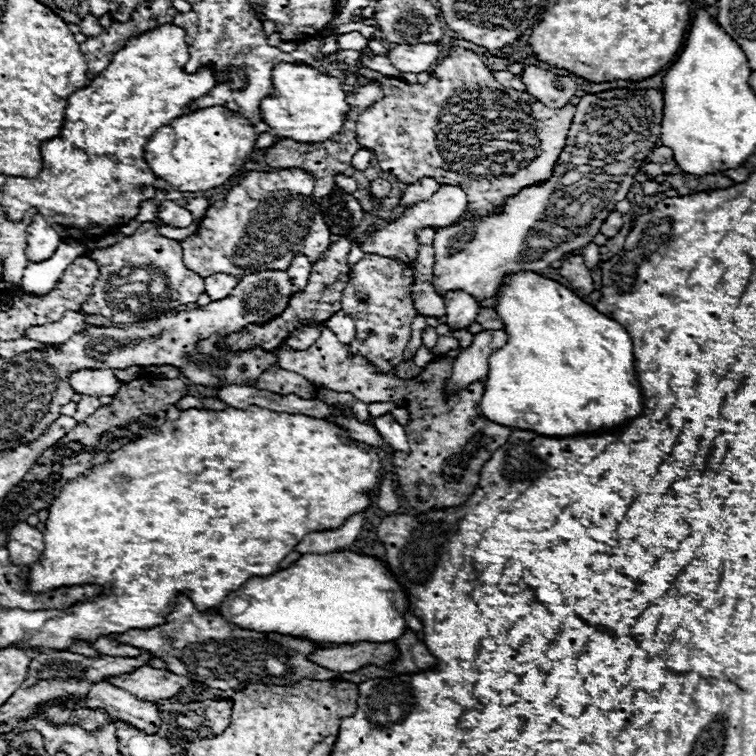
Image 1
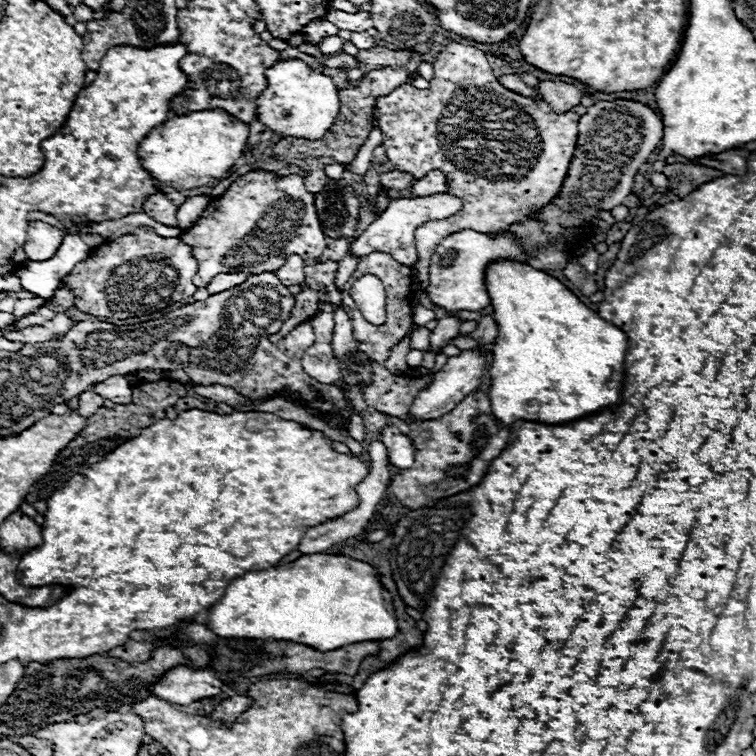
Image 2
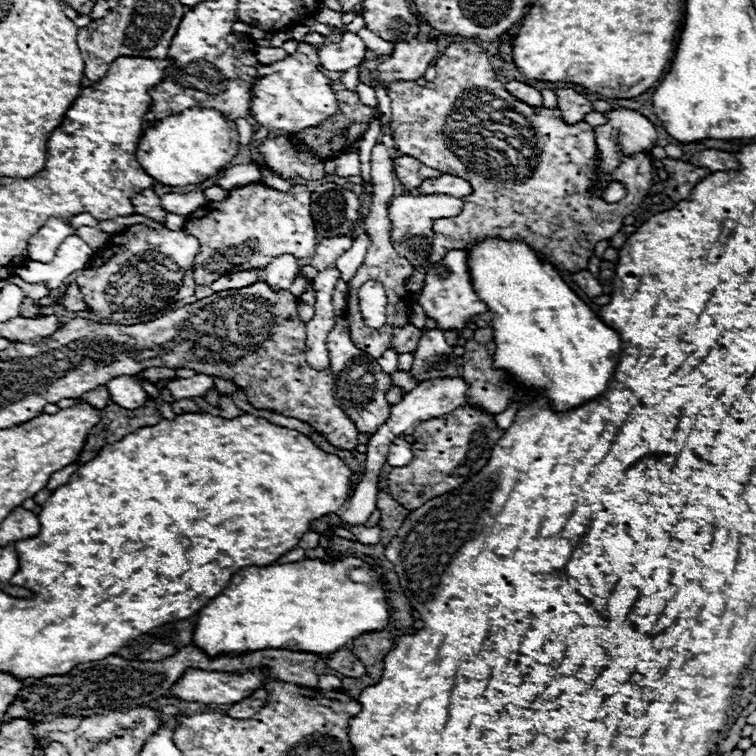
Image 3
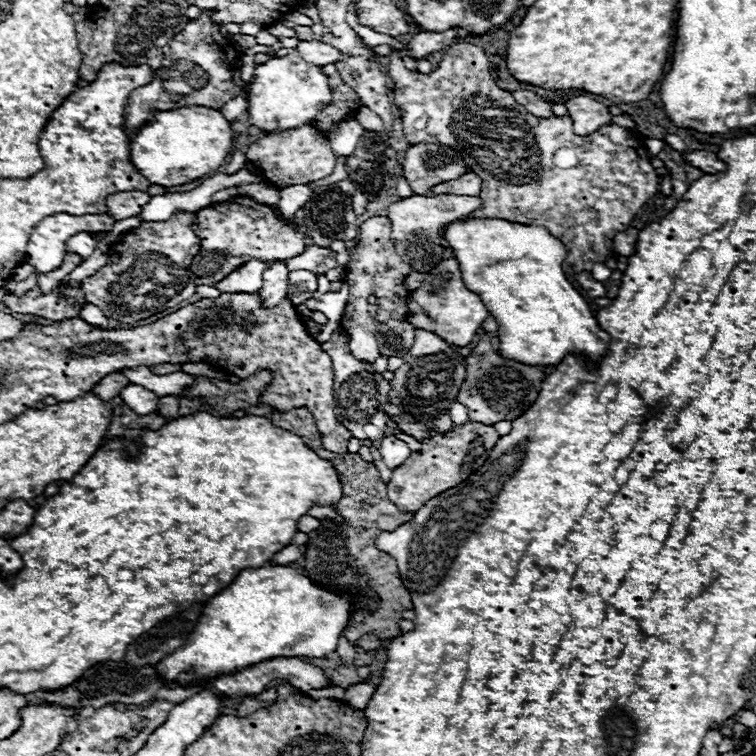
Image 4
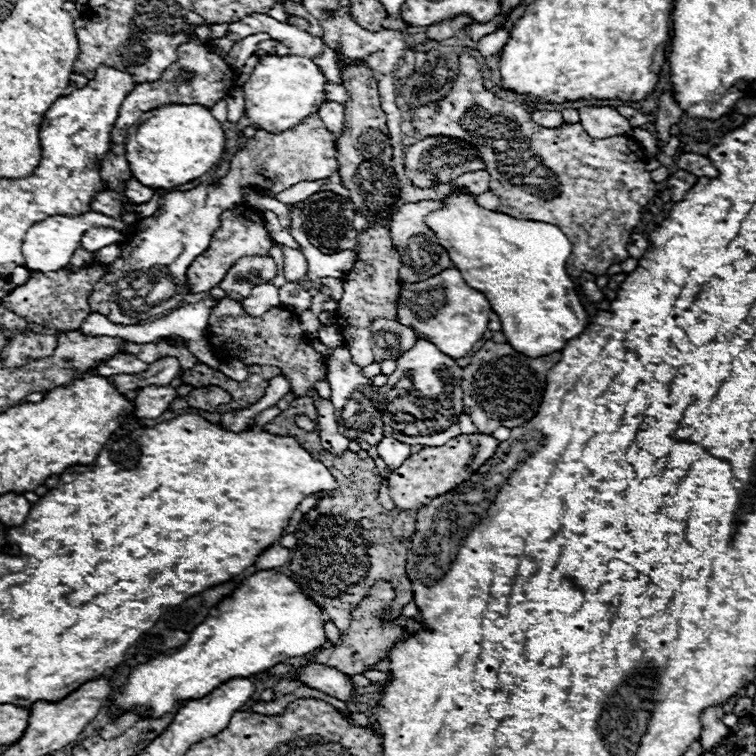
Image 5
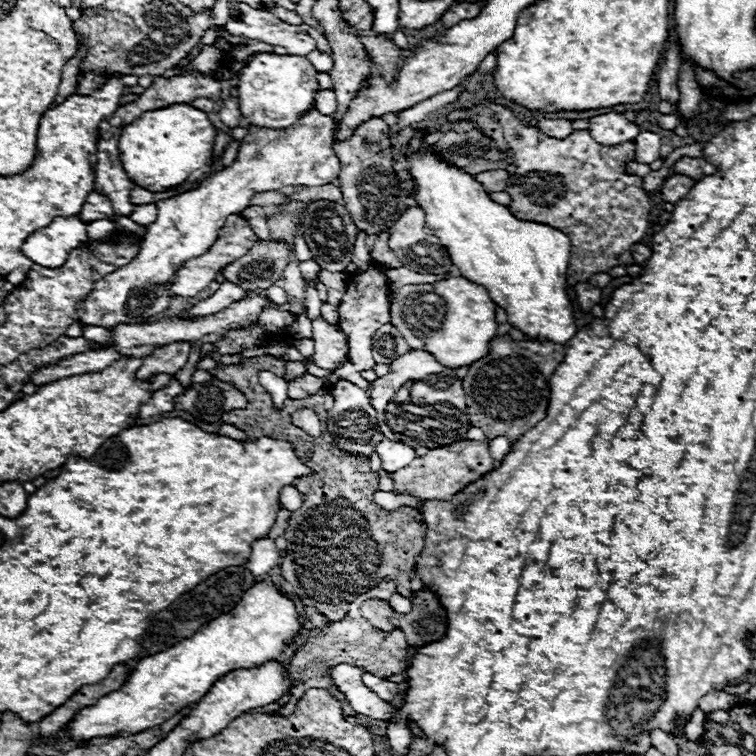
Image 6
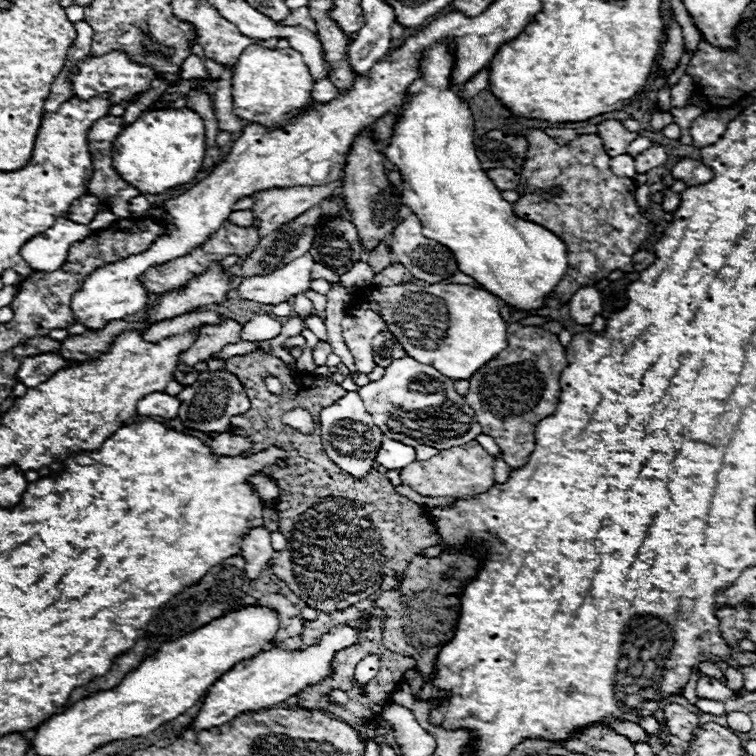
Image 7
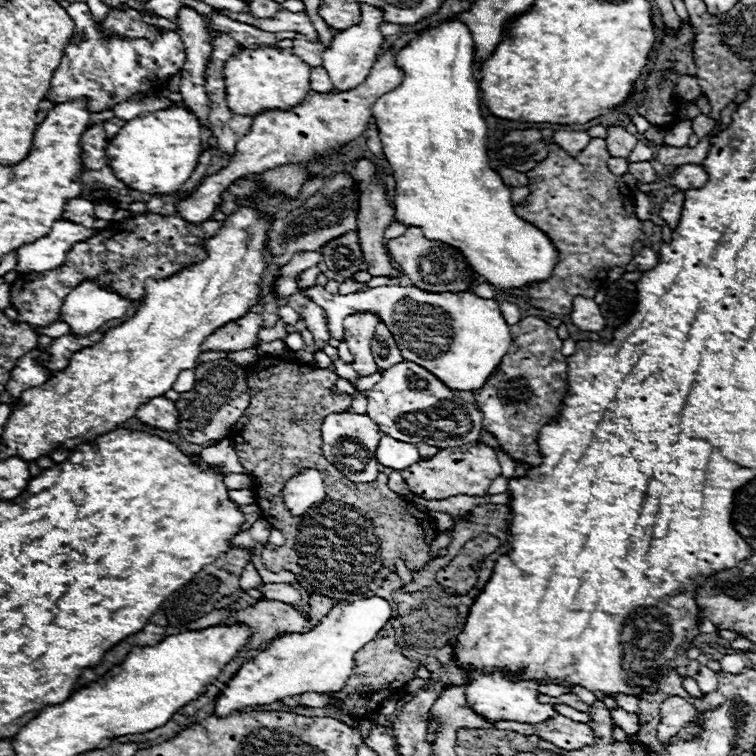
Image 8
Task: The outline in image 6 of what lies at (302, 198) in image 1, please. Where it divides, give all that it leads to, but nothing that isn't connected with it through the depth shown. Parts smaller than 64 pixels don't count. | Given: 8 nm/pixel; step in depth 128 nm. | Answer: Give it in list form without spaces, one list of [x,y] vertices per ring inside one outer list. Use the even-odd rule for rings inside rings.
[[[234,214],[234,216],[228,216],[226,218],[226,224],[222,228],[222,232],[218,234],[218,240],[214,242],[214,248],[210,248],[206,254],[198,256],[198,260],[190,260],[186,262],[174,276],[172,284],[170,284],[170,290],[178,296],[196,296],[198,292],[202,292],[204,288],[208,288],[208,284],[216,278],[216,274],[220,274],[224,270],[224,266],[232,264],[234,260],[238,260],[240,256],[244,256],[254,244],[258,242],[258,236],[254,234],[254,230],[250,228],[248,220],[242,218],[240,214]]]

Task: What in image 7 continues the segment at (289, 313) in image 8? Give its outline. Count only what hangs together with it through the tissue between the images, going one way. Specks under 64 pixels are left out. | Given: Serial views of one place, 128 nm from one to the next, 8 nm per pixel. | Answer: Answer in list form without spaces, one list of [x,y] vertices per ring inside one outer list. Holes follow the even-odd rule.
[[[306,252],[304,256],[292,260],[286,268],[276,270],[280,272],[280,276],[274,276],[276,272],[272,272],[268,276],[246,278],[238,286],[238,296],[242,300],[252,300],[260,304],[278,304],[282,300],[288,302],[292,296],[310,290],[311,267],[314,263],[314,258]],[[406,284],[406,286],[380,286],[374,290],[370,306],[382,314],[388,330],[398,336],[398,342],[406,350],[408,356],[422,364],[430,364],[440,370],[444,376],[452,380],[468,380],[486,360],[498,356],[508,340],[506,340],[506,322],[502,320],[498,308],[500,300],[484,288],[474,288],[466,284]]]

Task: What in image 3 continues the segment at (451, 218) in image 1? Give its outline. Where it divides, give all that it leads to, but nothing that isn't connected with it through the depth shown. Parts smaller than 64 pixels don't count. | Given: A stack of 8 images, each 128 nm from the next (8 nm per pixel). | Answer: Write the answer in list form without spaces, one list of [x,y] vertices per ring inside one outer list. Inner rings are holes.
[[[446,194],[396,196],[388,206],[388,218],[392,224],[392,230],[390,230],[392,246],[398,250],[398,254],[402,258],[410,260],[412,266],[426,266],[426,260],[430,256],[430,244],[432,244],[432,222],[438,218],[458,216],[458,212],[462,212],[462,206],[464,206],[464,202],[460,198],[446,196]],[[360,234],[358,238],[354,238],[352,248],[336,262],[336,268],[340,270],[341,278],[345,282],[349,282],[354,276],[354,272],[358,270],[366,256],[368,246],[370,246],[370,238],[366,234]]]

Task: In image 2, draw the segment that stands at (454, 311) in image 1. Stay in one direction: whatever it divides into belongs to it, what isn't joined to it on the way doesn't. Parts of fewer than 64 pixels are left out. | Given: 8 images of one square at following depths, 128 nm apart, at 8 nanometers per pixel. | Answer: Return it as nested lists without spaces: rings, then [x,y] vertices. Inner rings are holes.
[[[446,316],[446,318],[438,320],[438,326],[430,334],[430,350],[438,350],[438,348],[446,346],[458,334],[460,324],[462,322],[456,316]]]

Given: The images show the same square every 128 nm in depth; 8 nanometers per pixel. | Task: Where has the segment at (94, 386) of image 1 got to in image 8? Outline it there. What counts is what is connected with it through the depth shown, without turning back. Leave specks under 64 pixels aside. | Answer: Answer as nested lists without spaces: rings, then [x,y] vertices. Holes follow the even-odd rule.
[[[164,396],[152,398],[150,402],[142,404],[136,412],[136,416],[160,430],[176,430],[176,420],[178,420],[178,410],[176,404]]]

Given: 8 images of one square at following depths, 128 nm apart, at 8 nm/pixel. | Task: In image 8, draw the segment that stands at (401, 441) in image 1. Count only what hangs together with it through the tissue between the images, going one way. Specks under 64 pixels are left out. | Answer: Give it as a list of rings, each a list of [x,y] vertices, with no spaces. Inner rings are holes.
[[[382,436],[376,450],[376,460],[386,468],[402,470],[402,468],[408,468],[410,464],[416,464],[420,460],[420,454],[414,444],[400,442],[390,436]]]

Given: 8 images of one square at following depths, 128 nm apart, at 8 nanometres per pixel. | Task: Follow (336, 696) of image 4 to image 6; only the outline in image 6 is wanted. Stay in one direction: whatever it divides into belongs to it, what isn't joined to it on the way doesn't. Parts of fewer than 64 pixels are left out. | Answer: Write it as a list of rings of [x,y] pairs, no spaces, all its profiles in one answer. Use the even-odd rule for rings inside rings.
[[[390,578],[382,580],[376,588],[372,588],[372,592],[366,592],[362,596],[358,596],[352,604],[350,610],[346,614],[346,618],[342,622],[330,622],[326,630],[318,630],[312,628],[308,632],[308,640],[306,644],[302,644],[298,648],[298,652],[294,654],[290,666],[292,666],[292,674],[288,674],[294,680],[294,686],[290,688],[290,702],[284,704],[280,710],[272,712],[272,716],[288,716],[294,712],[298,698],[302,698],[302,694],[310,688],[324,688],[328,692],[332,692],[336,700],[340,700],[342,704],[342,714],[348,716],[356,716],[356,712],[348,706],[348,701],[344,700],[344,695],[336,689],[336,686],[330,682],[330,678],[326,676],[326,670],[344,662],[362,670],[370,670],[370,674],[382,678],[382,676],[390,676],[390,674],[398,674],[408,666],[408,644],[406,638],[402,634],[402,630],[392,630],[392,632],[382,632],[380,628],[374,628],[368,620],[360,620],[360,602],[364,600],[384,600],[386,604],[390,602],[392,592],[396,592],[396,586]]]

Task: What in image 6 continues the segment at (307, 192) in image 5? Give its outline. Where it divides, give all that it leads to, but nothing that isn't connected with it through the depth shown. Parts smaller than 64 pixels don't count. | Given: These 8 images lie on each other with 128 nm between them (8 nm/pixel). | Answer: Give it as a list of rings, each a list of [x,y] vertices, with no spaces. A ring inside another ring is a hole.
[[[268,190],[268,192],[256,194],[250,200],[250,204],[256,204],[256,206],[278,206],[278,204],[284,204],[284,200],[288,200],[288,194],[282,194],[282,192],[276,192],[276,190]]]

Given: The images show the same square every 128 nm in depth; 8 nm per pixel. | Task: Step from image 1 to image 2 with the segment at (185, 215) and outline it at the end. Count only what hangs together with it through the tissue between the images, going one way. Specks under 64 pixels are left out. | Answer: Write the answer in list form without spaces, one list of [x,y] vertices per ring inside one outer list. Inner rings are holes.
[[[156,192],[154,196],[150,196],[150,200],[146,200],[146,204],[144,204],[144,212],[150,218],[154,218],[156,222],[166,224],[166,226],[176,226],[178,224],[176,210],[178,210],[178,206],[162,192]]]

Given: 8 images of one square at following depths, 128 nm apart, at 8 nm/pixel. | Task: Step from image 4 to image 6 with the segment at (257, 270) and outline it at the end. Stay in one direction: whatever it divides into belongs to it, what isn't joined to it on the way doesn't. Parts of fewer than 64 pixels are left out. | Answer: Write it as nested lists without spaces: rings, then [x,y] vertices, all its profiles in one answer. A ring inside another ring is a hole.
[[[262,242],[254,244],[250,252],[236,262],[224,268],[224,280],[232,282],[246,290],[264,290],[270,288],[276,280],[282,278],[282,272],[288,264],[288,246],[280,242]]]

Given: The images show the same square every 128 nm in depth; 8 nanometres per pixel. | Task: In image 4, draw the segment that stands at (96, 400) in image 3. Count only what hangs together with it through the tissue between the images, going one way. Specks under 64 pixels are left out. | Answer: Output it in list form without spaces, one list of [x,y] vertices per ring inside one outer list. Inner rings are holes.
[[[116,372],[116,374],[106,376],[106,380],[100,380],[100,382],[92,388],[92,392],[94,392],[96,396],[100,396],[102,402],[110,402],[114,396],[120,394],[120,388],[124,388],[126,384],[128,384],[126,376],[122,376],[120,372]]]

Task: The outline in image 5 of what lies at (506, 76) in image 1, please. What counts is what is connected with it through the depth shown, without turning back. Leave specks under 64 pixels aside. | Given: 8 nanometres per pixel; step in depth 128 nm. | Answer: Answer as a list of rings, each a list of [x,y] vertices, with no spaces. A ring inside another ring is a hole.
[[[536,110],[536,112],[532,112],[532,120],[534,120],[536,124],[540,124],[540,126],[546,126],[546,128],[564,124],[560,112],[548,112],[548,110]]]

